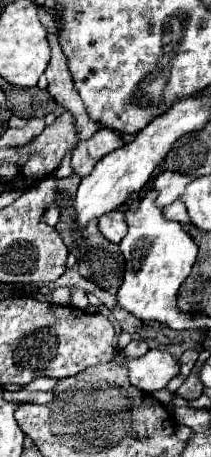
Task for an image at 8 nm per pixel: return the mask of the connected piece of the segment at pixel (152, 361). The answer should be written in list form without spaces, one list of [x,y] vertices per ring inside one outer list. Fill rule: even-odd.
[[[149,349],[143,357],[135,357],[135,359],[117,351],[111,363],[125,365],[129,371],[129,381],[145,393],[165,389],[167,381],[179,373],[179,365],[173,359],[173,355],[161,349]]]

